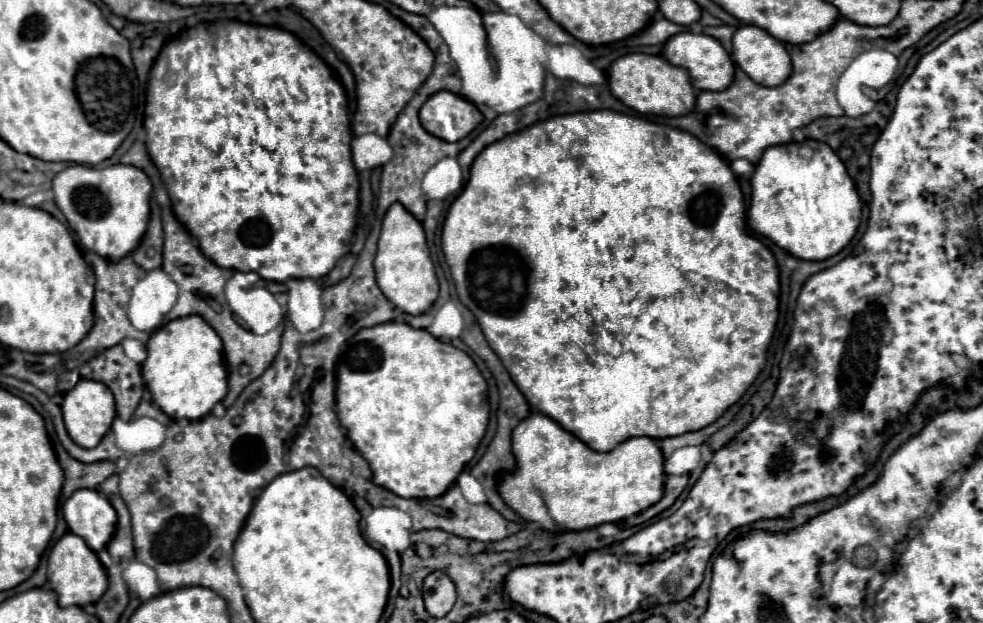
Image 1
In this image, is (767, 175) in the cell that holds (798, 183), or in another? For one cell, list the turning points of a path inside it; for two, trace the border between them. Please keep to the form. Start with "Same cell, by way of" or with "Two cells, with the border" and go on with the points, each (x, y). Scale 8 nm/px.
Same cell, by way of (768, 174)

